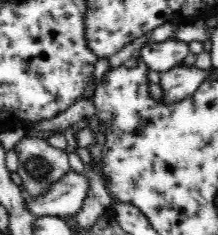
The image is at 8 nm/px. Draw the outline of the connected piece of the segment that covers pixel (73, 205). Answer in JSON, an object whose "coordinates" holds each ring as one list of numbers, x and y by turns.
{"coordinates":[[70,171,64,174,58,182,48,184,44,196,32,198,26,194,26,205,30,213,38,218,44,215,53,215,66,218,78,214,90,190,88,177,84,173]]}

